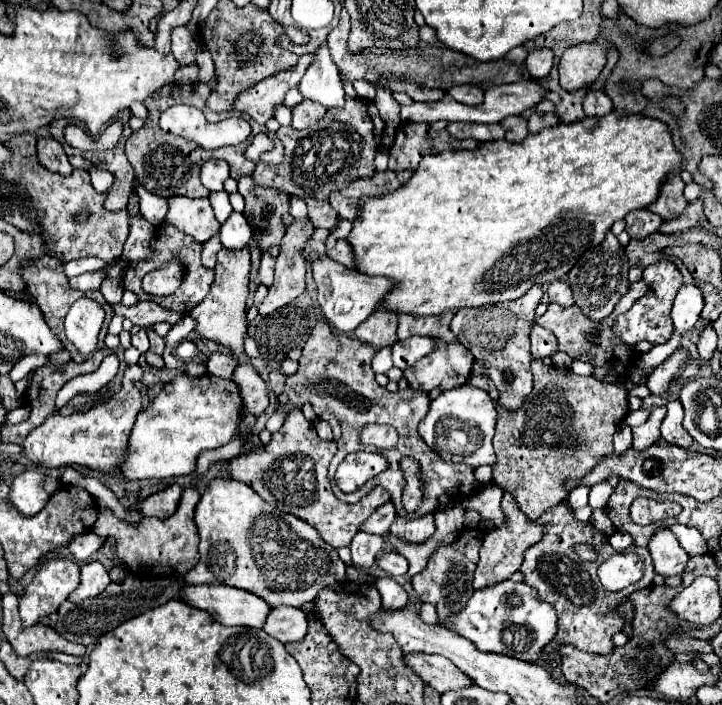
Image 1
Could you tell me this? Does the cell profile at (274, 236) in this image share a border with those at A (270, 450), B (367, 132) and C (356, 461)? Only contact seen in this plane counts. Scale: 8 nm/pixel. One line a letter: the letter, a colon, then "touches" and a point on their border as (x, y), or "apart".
A: apart
B: touches (269, 186)
C: apart

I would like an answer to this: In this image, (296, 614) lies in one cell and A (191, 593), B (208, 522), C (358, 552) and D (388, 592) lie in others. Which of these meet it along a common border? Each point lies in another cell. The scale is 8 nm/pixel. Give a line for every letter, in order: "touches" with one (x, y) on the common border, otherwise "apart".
A: touches (265, 618)
B: touches (288, 606)
C: apart
D: apart

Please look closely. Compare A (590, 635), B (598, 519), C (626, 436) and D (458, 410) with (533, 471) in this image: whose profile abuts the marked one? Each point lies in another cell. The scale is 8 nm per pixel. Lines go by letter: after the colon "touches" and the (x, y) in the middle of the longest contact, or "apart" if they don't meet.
A: touches (549, 508)
B: apart
C: touches (613, 435)
D: touches (495, 418)

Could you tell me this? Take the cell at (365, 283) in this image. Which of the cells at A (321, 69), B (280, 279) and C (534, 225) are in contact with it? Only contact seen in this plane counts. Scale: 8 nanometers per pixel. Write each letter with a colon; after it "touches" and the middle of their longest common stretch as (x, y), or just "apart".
A: apart
B: touches (304, 257)
C: touches (380, 276)

